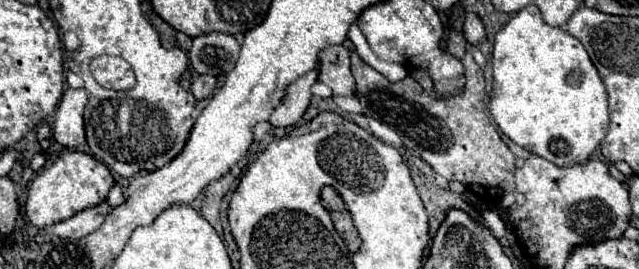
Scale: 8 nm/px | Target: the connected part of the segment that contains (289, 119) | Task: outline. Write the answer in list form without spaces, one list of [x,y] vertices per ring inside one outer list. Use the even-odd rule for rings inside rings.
[[[310,70],[308,74],[290,82],[284,88],[280,102],[274,106],[268,122],[272,126],[282,126],[282,128],[294,126],[302,118],[304,110],[310,104],[310,86],[314,82],[316,82],[316,70]]]

